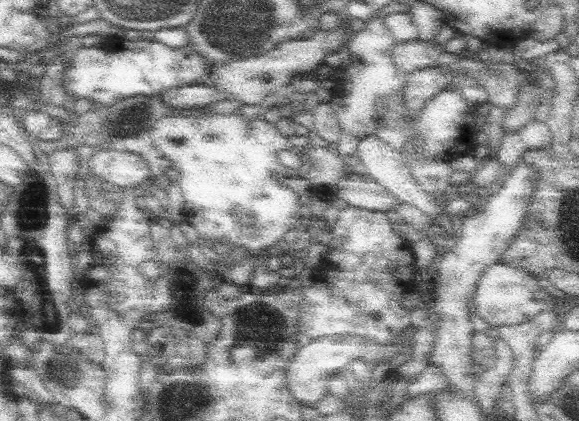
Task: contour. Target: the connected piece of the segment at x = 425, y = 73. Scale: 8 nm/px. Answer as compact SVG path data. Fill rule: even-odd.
M430 66L409 74L404 88L404 103L410 116L417 116L433 96L452 86L454 66Z

